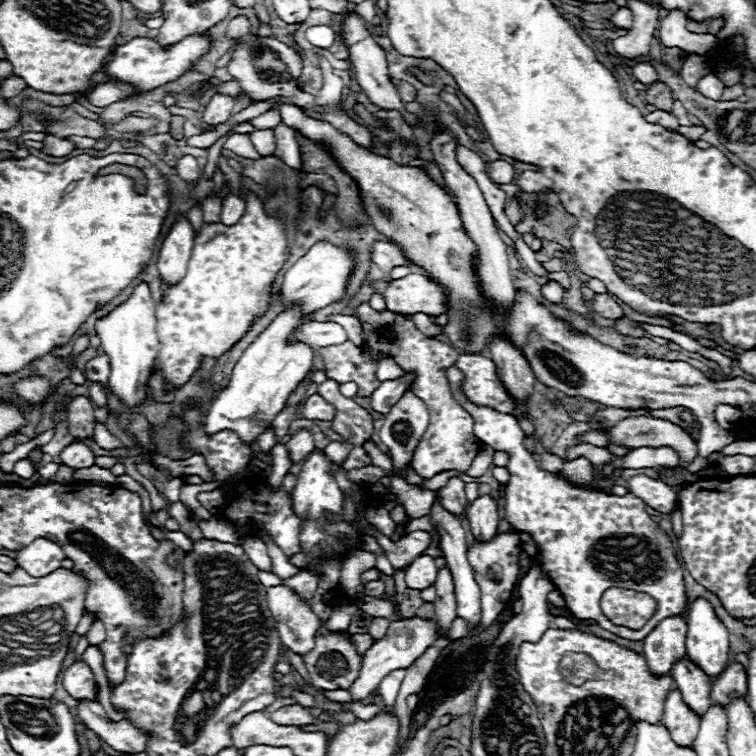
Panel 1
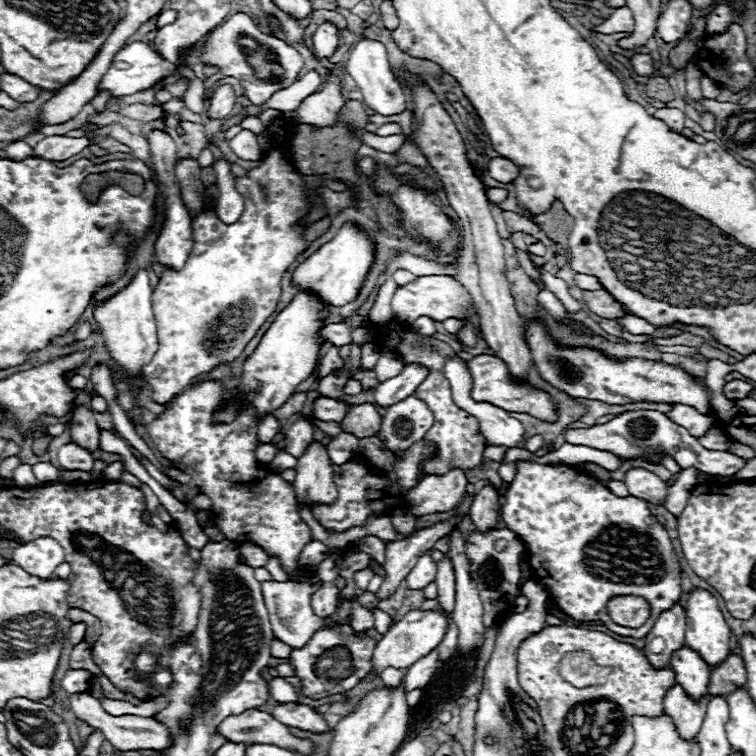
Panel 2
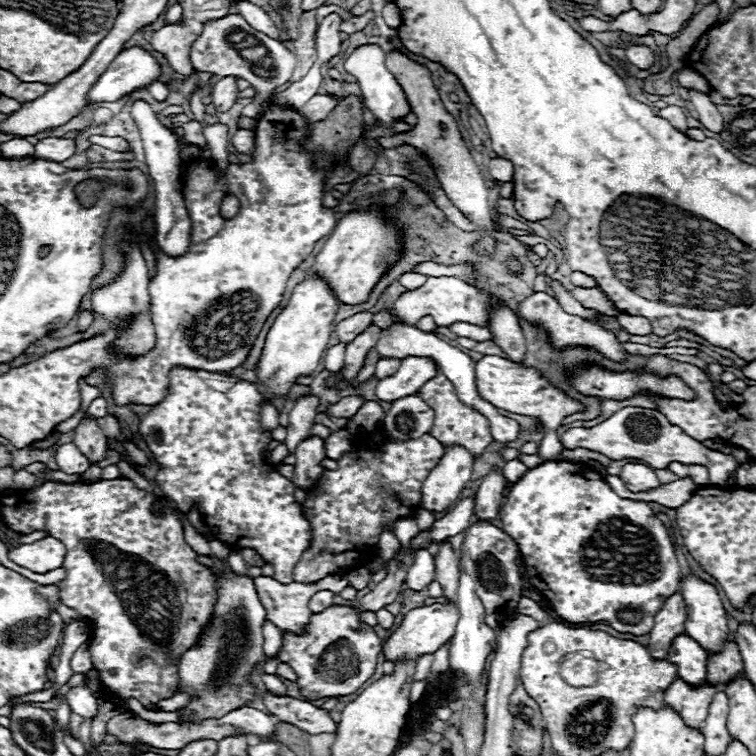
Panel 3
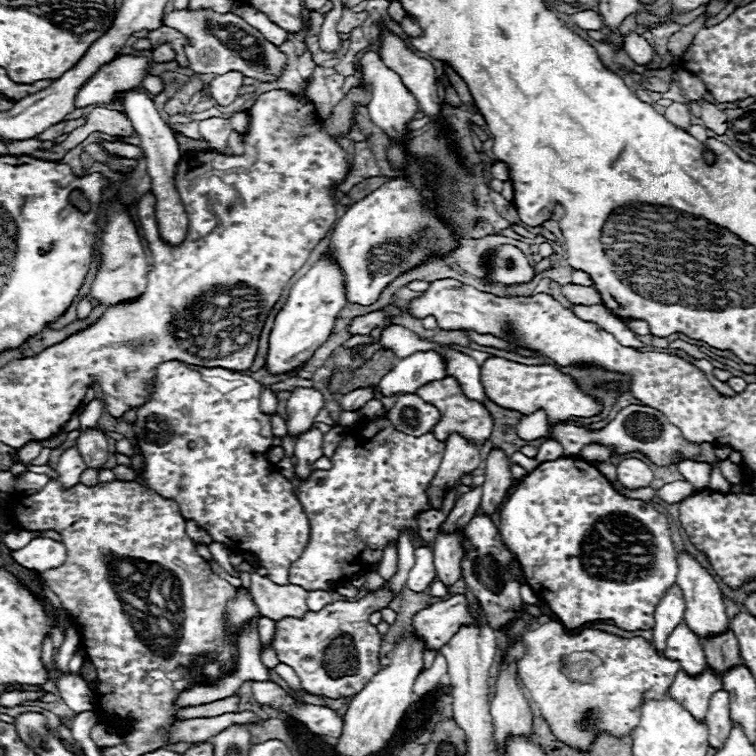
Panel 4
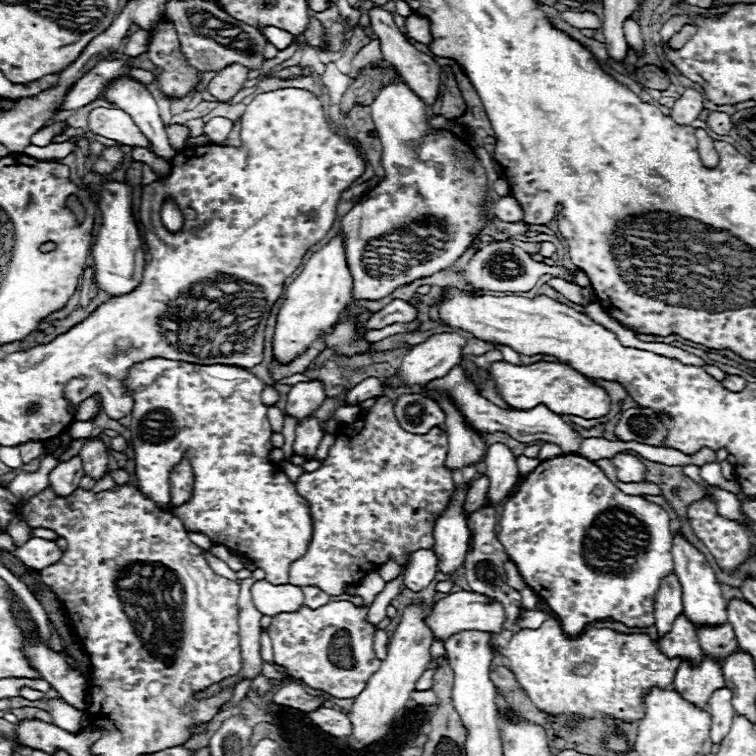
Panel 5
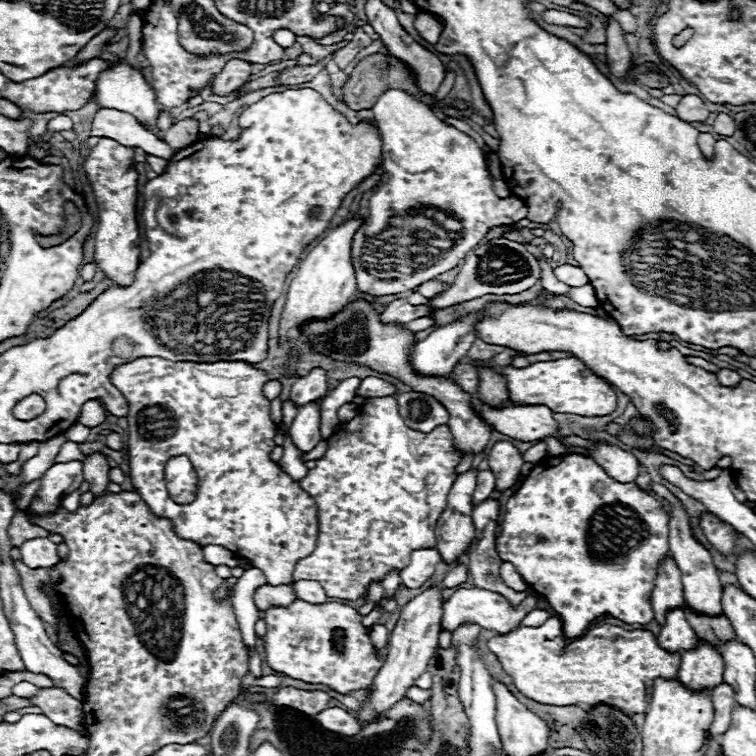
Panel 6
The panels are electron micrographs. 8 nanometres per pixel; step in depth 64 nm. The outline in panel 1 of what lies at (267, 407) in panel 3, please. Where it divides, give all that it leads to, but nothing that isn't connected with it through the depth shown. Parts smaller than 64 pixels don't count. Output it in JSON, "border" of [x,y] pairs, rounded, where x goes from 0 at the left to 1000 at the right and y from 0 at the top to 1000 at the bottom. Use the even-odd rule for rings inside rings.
{"border":[[[354,566],[349,574],[344,574],[344,579],[341,579],[341,595],[344,595],[347,601],[357,601],[360,593],[362,593],[362,587],[365,587],[362,566]]]}

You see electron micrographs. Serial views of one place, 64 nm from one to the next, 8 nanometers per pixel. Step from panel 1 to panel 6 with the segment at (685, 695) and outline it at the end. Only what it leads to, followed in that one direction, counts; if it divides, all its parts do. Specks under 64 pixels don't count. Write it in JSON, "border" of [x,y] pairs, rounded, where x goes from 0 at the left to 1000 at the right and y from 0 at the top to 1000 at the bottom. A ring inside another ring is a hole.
{"border":[[[889,807],[881,817],[881,828],[876,828],[870,839],[873,857],[881,857],[884,862],[897,860],[913,860],[921,852],[921,839],[915,828],[907,820],[907,812],[902,807]]]}

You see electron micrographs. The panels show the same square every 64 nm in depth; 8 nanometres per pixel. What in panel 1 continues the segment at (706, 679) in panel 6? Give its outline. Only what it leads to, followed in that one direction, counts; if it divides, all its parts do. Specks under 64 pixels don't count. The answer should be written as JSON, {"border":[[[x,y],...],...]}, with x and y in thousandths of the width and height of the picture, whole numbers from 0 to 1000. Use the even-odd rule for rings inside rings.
{"border":[[[889,913],[878,929],[878,947],[876,947],[876,958],[881,958],[881,963],[886,963],[886,974],[894,984],[902,987],[915,987],[923,963],[926,963],[926,952],[923,947],[905,931],[899,913]]]}

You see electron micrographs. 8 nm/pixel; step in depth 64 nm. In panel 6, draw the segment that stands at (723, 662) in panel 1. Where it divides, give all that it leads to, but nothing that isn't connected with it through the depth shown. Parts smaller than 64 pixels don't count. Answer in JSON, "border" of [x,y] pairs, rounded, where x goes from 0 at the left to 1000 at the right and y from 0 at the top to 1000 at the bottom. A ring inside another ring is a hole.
{"border":[[[860,648],[865,651],[868,656],[876,656],[881,659],[886,667],[889,667],[889,685],[886,685],[886,733],[902,759],[902,775],[905,775],[905,794],[910,799],[913,807],[923,810],[923,812],[931,812],[931,815],[955,815],[955,772],[950,767],[950,757],[942,746],[942,735],[939,730],[923,720],[915,709],[915,701],[913,701],[913,690],[910,690],[910,680],[905,677],[905,672],[899,669],[899,664],[881,648]]]}

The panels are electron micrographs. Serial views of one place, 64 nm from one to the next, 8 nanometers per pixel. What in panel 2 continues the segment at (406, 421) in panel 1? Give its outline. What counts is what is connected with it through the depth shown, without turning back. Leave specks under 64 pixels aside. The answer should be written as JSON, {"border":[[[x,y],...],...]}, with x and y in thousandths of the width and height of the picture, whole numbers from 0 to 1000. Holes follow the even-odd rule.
{"border":[[[537,524],[537,529],[529,529],[511,542],[500,579],[511,587],[513,595],[526,603],[537,593],[542,593],[542,587],[550,587],[561,579],[561,574],[571,563],[571,556],[571,545],[556,526]],[[516,563],[524,563],[526,571],[516,571]]]}

